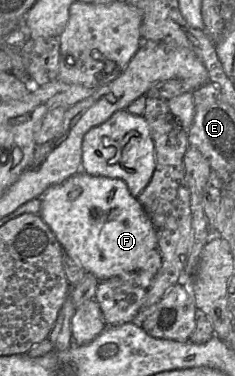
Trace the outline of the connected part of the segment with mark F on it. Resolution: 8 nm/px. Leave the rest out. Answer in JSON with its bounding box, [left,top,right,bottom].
[39,170,158,282]

